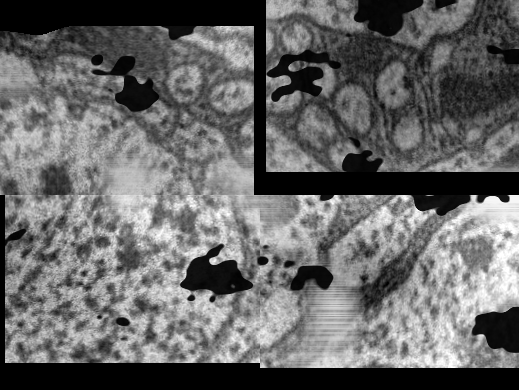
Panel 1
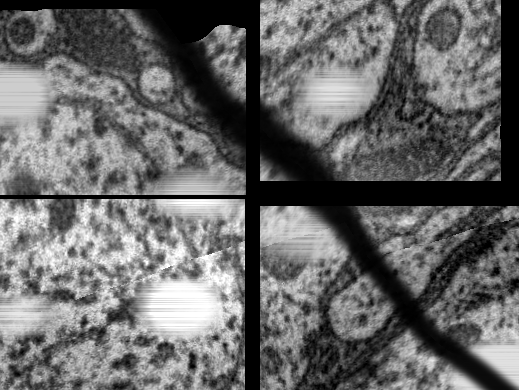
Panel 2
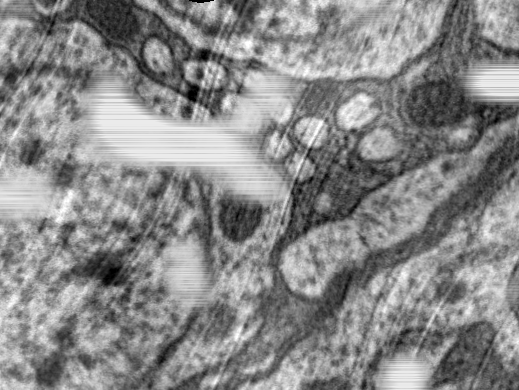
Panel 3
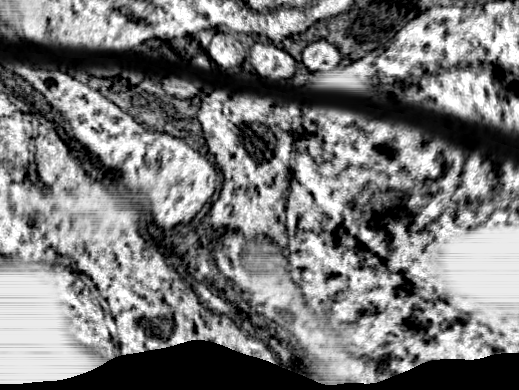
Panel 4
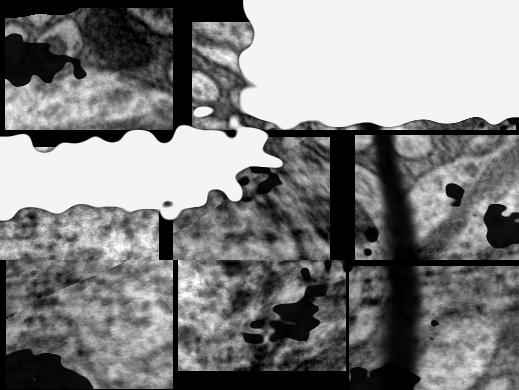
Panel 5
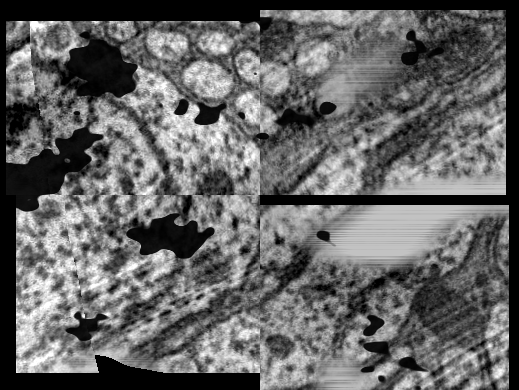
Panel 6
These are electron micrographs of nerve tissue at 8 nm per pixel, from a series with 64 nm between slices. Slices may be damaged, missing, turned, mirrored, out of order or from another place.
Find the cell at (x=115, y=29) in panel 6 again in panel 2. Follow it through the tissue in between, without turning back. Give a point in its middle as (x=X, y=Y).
(x=156, y=81)

